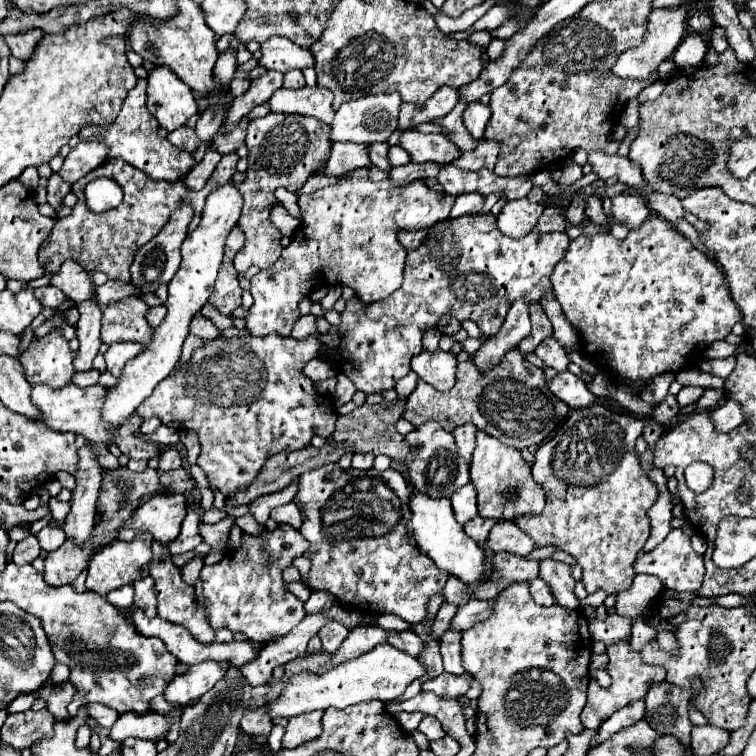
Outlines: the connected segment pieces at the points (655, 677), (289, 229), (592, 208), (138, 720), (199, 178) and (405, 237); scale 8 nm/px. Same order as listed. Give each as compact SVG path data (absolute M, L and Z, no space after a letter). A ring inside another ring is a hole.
M617 642L617 644L609 646L609 648L607 648L607 656L611 658L611 660L609 660L609 676L613 678L613 684L611 684L611 688L605 690L605 688L601 688L595 680L591 680L591 682L589 682L587 706L585 706L583 714L581 714L583 726L585 726L585 728L591 728L591 730L599 728L601 720L609 718L613 712L621 710L621 708L627 706L629 702L645 698L645 694L647 694L647 690L649 690L649 680L661 682L661 680L665 678L665 672L663 672L661 666L649 666L649 664L645 664L637 652L631 652L631 648L629 648L627 642Z
M278 202L272 208L270 220L283 236L292 237L300 222L290 216L285 207ZM294 230L294 231L293 231Z
M589 196L589 198L587 198L585 216L587 216L587 220L591 220L591 222L595 222L595 224L603 224L603 222L605 222L601 198L595 198L595 196Z
M121 714L109 730L109 738L123 742L125 738L143 738L143 740L161 740L169 730L169 720L159 714Z
M213 148L207 150L203 162L199 166L195 166L195 170L191 170L187 176L185 176L185 186L187 190L201 190L205 186L205 182L209 180L209 176L213 174L215 166L219 164L221 160L221 154Z
M399 230L399 242L407 248L407 250L415 250L419 244L421 244L421 240L425 238L425 234L427 234L427 230Z

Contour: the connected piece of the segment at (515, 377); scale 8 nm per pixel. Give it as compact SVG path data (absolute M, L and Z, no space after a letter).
M513 348L505 354L503 362L495 366L489 374L479 372L471 360L459 364L457 384L451 392L437 392L433 386L419 380L417 388L407 398L407 410L403 418L409 420L413 426L421 426L421 422L435 420L447 432L453 432L457 426L471 422L479 430L501 440L503 444L523 450L533 444L539 446L541 442L545 442L555 430L555 426L567 418L567 414L569 408L565 406L565 402L559 402L549 392L543 370L535 368L533 364L529 366L523 354Z

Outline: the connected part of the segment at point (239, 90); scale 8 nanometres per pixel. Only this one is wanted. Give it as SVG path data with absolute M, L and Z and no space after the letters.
M233 78L233 80L231 80L231 84L229 84L231 96L233 96L233 98L237 98L237 96L245 94L245 92L249 90L249 84L251 84L251 80L249 80L249 78Z

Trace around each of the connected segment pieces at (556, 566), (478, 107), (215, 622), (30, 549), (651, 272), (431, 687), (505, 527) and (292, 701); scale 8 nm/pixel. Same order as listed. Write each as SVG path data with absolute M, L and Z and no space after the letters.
M541 560L539 578L543 578L547 586L551 586L551 594L557 606L579 608L579 600L573 594L575 580L571 578L571 570L567 564L557 562L557 560Z
M481 102L471 104L471 106L463 112L463 124L465 124L465 128L469 130L469 134L471 134L475 140L481 140L481 138L483 138L483 132L485 132L485 126L487 126L487 122L489 122L489 116L491 116L489 106L485 106L485 104L481 104Z
M279 524L275 530L263 530L261 536L243 534L241 548L227 548L221 562L213 566L203 566L203 596L209 606L205 608L211 628L227 628L231 632L243 632L249 640L269 642L281 638L291 628L295 628L305 612L301 612L303 602L299 602L283 582L281 574L291 562L307 552L307 540L287 526Z
M29 534L25 540L17 542L15 546L15 552L13 552L13 562L15 564L31 564L37 556L39 556L41 548L39 548L39 542L33 534Z
M651 214L639 228L631 230L625 240L615 240L611 234L581 234L555 266L551 284L567 320L579 328L589 358L601 368L609 368L635 394L657 374L683 370L687 362L703 354L711 342L723 340L741 320L721 268L679 234L669 220L657 214Z
M443 672L443 674L423 682L421 688L425 692L435 692L437 696L443 696L443 698L461 698L469 690L471 682L473 682L473 674L465 672L465 674L455 676L455 674Z
M497 522L491 528L487 546L493 552L505 550L509 554L523 554L523 556L535 550L535 542L527 534L523 534L523 530L515 522Z
M379 644L377 648L373 648L371 652L353 658L341 666L331 668L325 674L297 674L291 676L289 684L285 686L281 698L277 698L275 702L267 702L271 716L299 716L305 712L313 712L313 710L321 710L325 712L327 708L347 708L365 700L381 700L381 702L389 702L399 698L405 688L413 682L419 680L427 674L427 668L417 660L411 658L409 654L403 654L401 650L393 648L391 644Z

